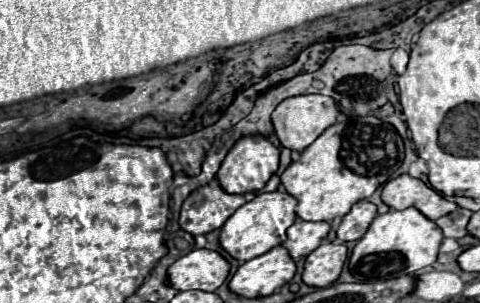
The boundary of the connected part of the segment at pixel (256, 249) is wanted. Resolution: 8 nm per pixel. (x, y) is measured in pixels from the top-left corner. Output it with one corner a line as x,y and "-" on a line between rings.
273,191
273,193
257,193
253,201
247,201
241,205
221,227
221,247
235,259
239,261
249,261
253,257
259,257
267,253
269,249
281,245
287,235
285,231
293,225
295,221
295,205
297,201
285,193
285,191

